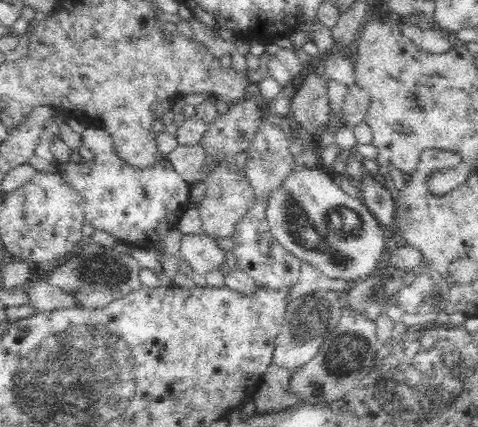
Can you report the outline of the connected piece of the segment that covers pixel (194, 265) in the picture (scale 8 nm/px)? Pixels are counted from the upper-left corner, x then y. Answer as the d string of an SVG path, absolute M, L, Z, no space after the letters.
M204 230L183 235L179 252L189 262L191 271L199 274L220 272L222 266L228 262L227 251L220 246L218 237Z

